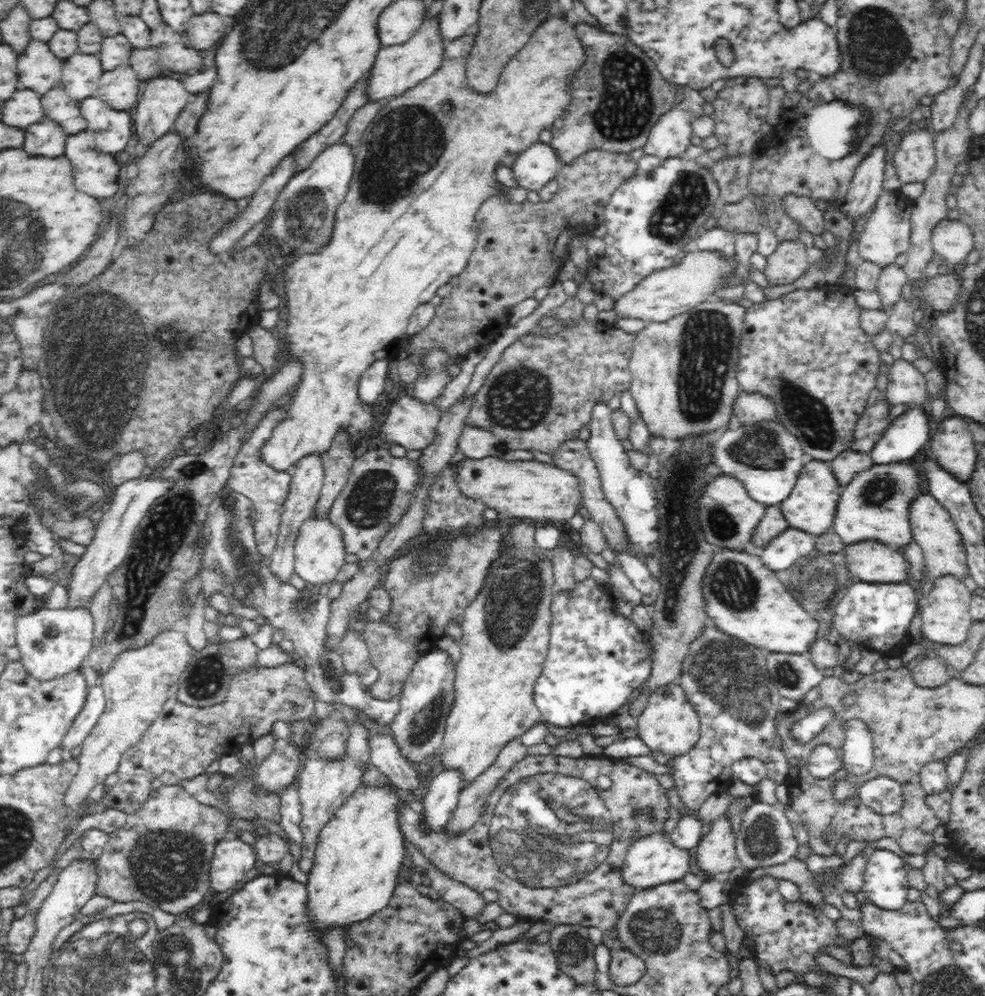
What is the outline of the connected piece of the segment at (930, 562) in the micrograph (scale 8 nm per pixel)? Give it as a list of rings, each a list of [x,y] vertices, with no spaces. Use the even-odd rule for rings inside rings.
[[[926,493],[914,500],[914,506],[911,507],[910,523],[914,542],[918,543],[923,551],[931,578],[951,575],[958,580],[964,580],[969,575],[963,539],[952,523],[950,514],[930,494]]]

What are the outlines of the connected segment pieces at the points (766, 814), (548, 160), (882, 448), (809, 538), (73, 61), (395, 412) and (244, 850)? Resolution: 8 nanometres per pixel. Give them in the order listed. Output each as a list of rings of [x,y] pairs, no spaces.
[[[757,800],[746,808],[746,812],[740,818],[738,836],[735,842],[740,867],[751,872],[753,869],[767,868],[794,857],[799,844],[795,839],[792,825],[785,815],[785,808],[786,805],[780,801],[776,804],[768,804],[761,800]]]
[[[538,141],[531,145],[509,169],[510,182],[537,192],[556,178],[563,162],[550,143]]]
[[[920,405],[910,406],[886,427],[869,453],[876,464],[904,461],[922,450],[929,438],[930,430],[924,409]]]
[[[788,528],[763,549],[762,563],[772,571],[784,571],[814,550],[814,535]]]
[[[78,52],[64,62],[62,89],[77,101],[94,97],[94,94],[97,96],[97,89],[104,72],[98,56]]]
[[[407,394],[389,406],[381,432],[390,444],[423,451],[434,442],[438,423],[444,413],[435,402],[424,402]]]
[[[236,837],[219,840],[210,864],[210,886],[213,892],[230,891],[255,867],[256,851],[252,844]]]

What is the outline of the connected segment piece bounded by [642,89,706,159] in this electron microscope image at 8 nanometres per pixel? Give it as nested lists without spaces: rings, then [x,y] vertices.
[[[691,89],[678,104],[673,104],[654,124],[643,152],[660,159],[679,157],[692,146],[693,122],[704,116],[706,100]]]

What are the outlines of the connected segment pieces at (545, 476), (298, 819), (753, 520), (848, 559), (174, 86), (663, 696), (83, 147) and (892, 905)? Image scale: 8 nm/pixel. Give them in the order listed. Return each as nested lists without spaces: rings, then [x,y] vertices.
[[[496,456],[454,465],[458,467],[458,482],[465,495],[482,498],[490,509],[508,518],[536,518],[568,524],[584,505],[582,477],[558,465],[533,459],[506,461]]]
[[[293,782],[291,785],[283,788],[284,793],[281,798],[280,814],[281,826],[286,832],[289,840],[296,842],[298,846],[304,844],[304,835],[302,834],[302,807],[299,799],[298,785]]]
[[[720,474],[711,479],[700,499],[700,527],[706,541],[716,546],[717,550],[742,550],[752,542],[755,531],[764,519],[766,507],[749,496],[742,481],[728,474]]]
[[[860,542],[842,552],[850,576],[869,583],[903,583],[908,577],[905,556],[880,542]]]
[[[174,78],[148,80],[139,95],[134,128],[139,142],[149,147],[173,130],[179,112],[190,102],[192,93]]]
[[[674,682],[655,688],[648,696],[644,710],[636,717],[638,736],[652,752],[679,755],[687,753],[698,742],[701,720],[696,709],[690,704],[684,687]]]
[[[90,129],[67,135],[66,156],[74,166],[74,180],[80,192],[96,198],[110,198],[118,192],[118,162],[115,155],[97,150]]]
[[[875,849],[867,858],[863,891],[868,900],[886,910],[900,910],[908,901],[910,884],[903,856],[892,850]]]

